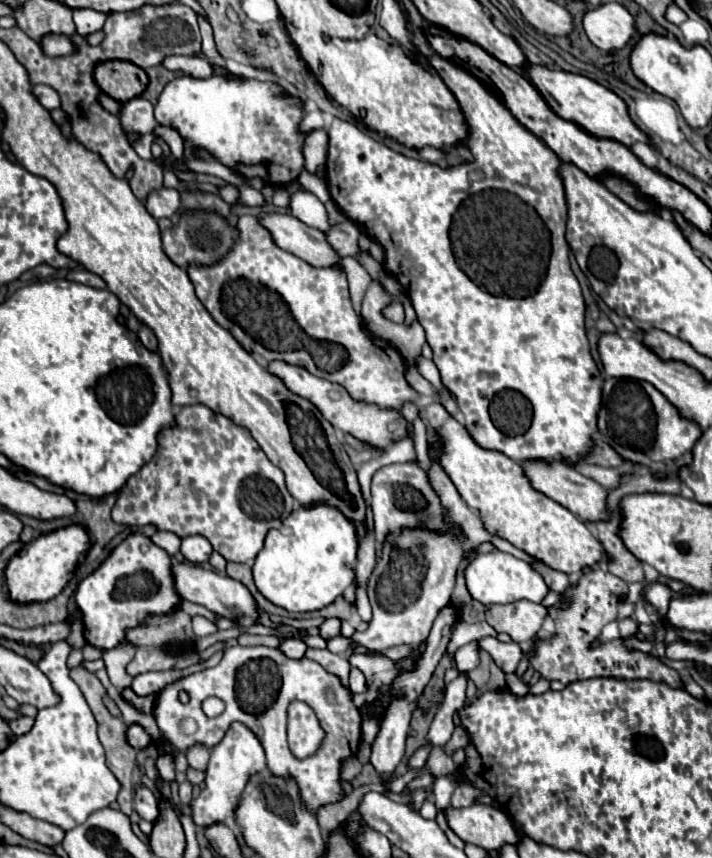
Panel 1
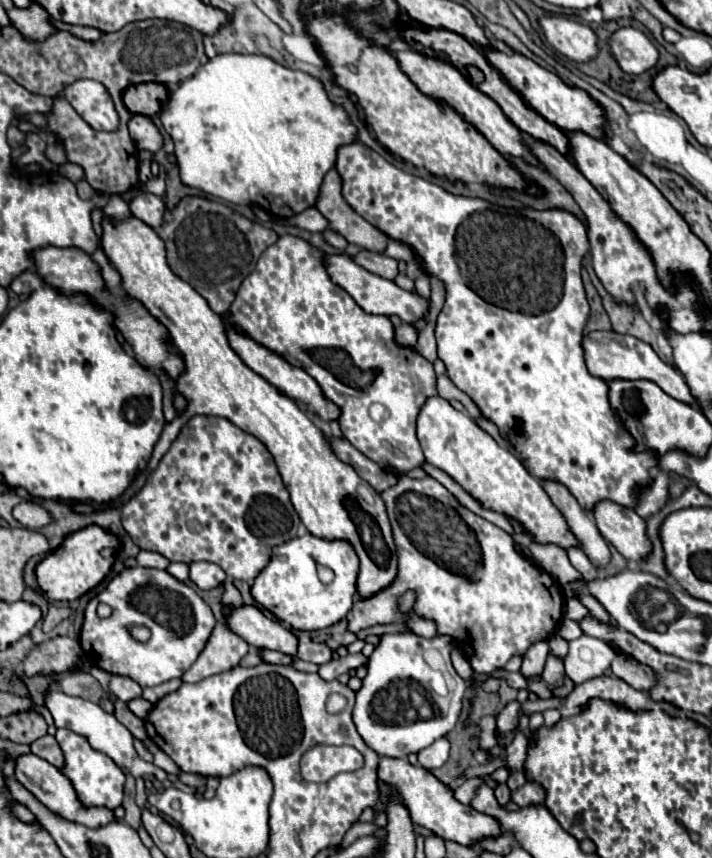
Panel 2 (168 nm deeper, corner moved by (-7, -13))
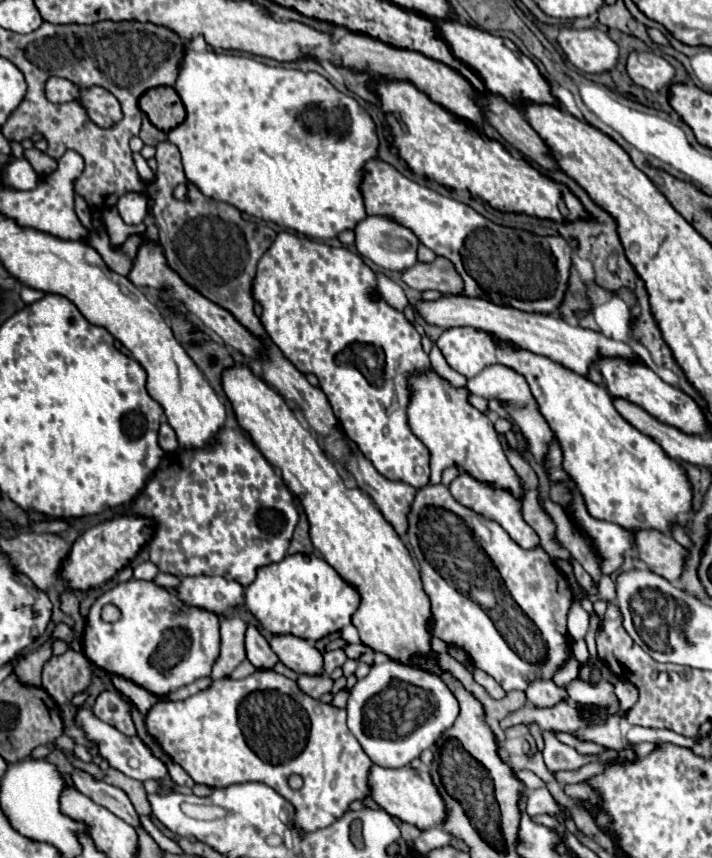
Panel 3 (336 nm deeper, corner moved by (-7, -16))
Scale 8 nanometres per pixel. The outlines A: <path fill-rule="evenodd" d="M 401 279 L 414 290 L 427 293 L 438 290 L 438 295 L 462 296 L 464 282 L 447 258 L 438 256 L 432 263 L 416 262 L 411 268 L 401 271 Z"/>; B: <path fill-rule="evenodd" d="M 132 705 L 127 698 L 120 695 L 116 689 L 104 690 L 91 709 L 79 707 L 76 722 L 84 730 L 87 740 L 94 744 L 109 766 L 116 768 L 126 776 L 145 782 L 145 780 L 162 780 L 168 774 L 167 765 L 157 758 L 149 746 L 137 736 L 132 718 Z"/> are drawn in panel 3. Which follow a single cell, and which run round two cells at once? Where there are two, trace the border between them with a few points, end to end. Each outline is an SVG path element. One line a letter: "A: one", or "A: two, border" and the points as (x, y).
A: one
B: two, border (91, 709), (98, 718), (113, 725), (124, 734), (136, 735)

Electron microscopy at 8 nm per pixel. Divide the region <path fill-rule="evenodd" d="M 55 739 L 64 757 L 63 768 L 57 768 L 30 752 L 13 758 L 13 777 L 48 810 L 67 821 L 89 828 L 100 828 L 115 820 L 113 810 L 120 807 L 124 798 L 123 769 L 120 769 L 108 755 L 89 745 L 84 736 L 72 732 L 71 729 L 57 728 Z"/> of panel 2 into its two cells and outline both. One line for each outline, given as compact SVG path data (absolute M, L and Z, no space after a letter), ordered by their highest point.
M57 728L55 739L64 757L63 768L59 768L59 771L70 780L80 804L84 808L103 807L115 810L120 807L124 798L125 776L123 769L120 769L108 755L89 745L84 736L72 732L71 729Z
M30 752L27 755L16 755L12 762L15 763L13 777L16 778L16 781L30 791L51 812L55 812L55 814L67 819L67 821L80 823L80 825L89 828L100 828L100 826L115 820L111 809L103 807L84 808L78 801L76 790L72 787L70 780L60 773L59 768L52 765L52 763L48 763L45 759Z

